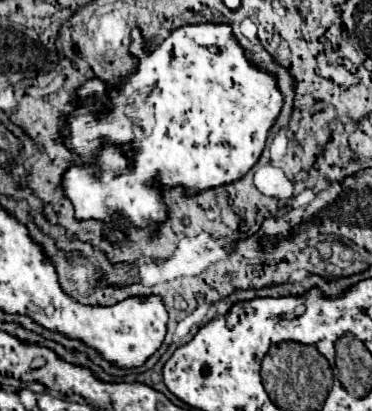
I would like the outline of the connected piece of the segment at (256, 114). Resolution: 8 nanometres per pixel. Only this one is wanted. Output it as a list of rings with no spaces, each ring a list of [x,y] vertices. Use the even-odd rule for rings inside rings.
[[[230,23],[182,25],[154,49],[148,49],[142,31],[134,27],[130,55],[136,57],[138,63],[120,87],[94,77],[76,91],[78,105],[66,117],[70,135],[64,145],[80,163],[64,171],[62,189],[64,197],[74,205],[74,217],[80,221],[96,219],[110,223],[124,217],[138,229],[160,229],[168,219],[160,187],[184,187],[186,195],[198,195],[206,189],[242,179],[256,165],[266,147],[268,133],[282,111],[284,95],[278,89],[276,75],[262,71],[246,57]],[[90,97],[94,103],[88,103]],[[128,151],[134,155],[128,157]]]

